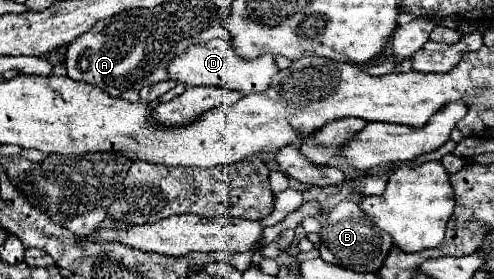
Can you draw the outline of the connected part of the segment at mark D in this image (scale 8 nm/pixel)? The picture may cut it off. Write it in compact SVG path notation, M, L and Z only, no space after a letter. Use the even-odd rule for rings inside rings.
M211 39L201 45L189 47L185 53L177 55L167 63L167 75L173 81L187 83L189 87L195 85L219 85L227 89L235 89L241 93L255 93L255 91L265 91L269 87L271 77L277 73L275 67L275 57L273 55L261 55L257 59L241 59L235 55L231 39Z

